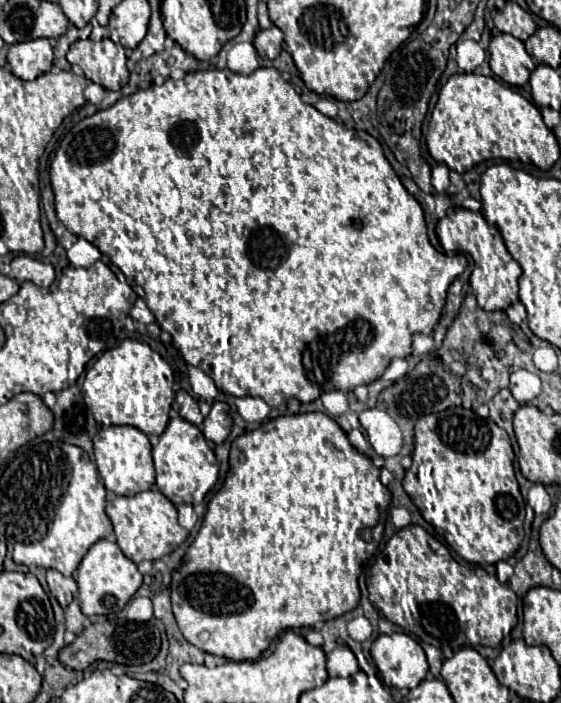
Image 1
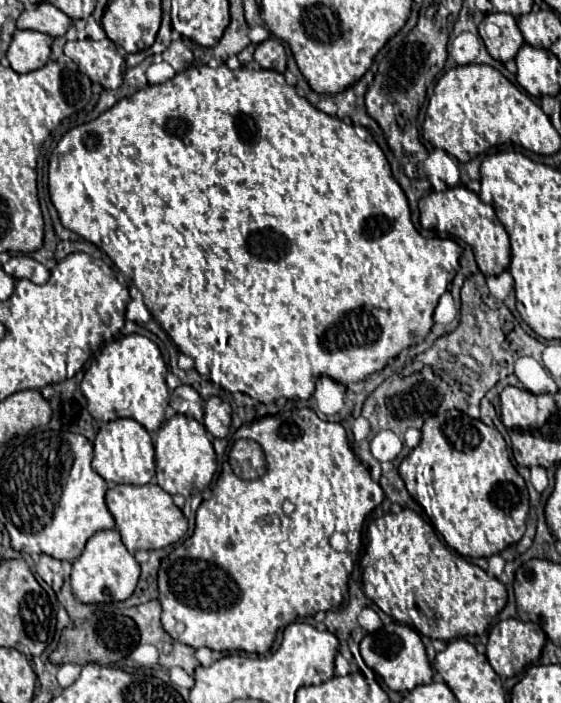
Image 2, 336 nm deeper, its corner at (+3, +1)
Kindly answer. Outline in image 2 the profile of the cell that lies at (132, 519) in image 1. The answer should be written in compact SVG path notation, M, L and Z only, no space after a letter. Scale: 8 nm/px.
M115 485L107 491L107 507L117 523L123 545L129 553L139 549L161 549L177 543L187 533L187 519L183 511L171 501L171 495L165 493L159 485Z

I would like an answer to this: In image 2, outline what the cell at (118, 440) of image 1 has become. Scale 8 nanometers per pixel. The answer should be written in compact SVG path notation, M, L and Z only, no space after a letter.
M115 419L103 425L95 437L93 469L107 481L117 485L145 485L155 475L155 451L149 431L135 419Z

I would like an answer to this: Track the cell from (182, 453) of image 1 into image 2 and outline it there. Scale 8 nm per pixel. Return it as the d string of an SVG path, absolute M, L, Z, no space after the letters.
M177 413L173 419L165 421L155 439L155 469L159 487L171 495L191 497L209 486L217 463L211 439L207 437L205 427L189 415Z

